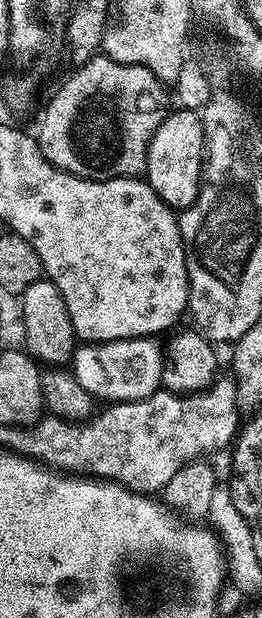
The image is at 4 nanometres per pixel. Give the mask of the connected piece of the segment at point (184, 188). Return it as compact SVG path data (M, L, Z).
M176 107L154 131L148 144L148 158L144 173L149 187L173 210L187 210L200 193L202 166L206 150L204 147L204 122L199 112Z

